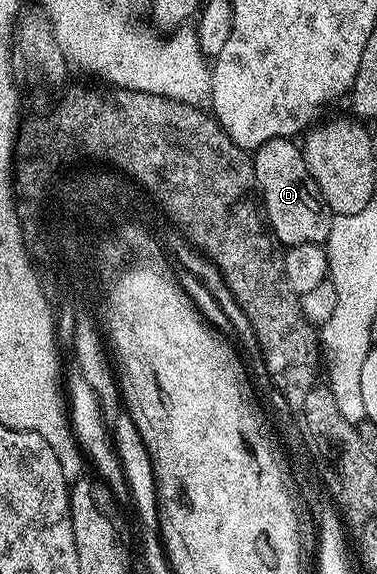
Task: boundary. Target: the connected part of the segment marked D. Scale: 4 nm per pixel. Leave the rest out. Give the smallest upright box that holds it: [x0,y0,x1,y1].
[253,138,331,247]

